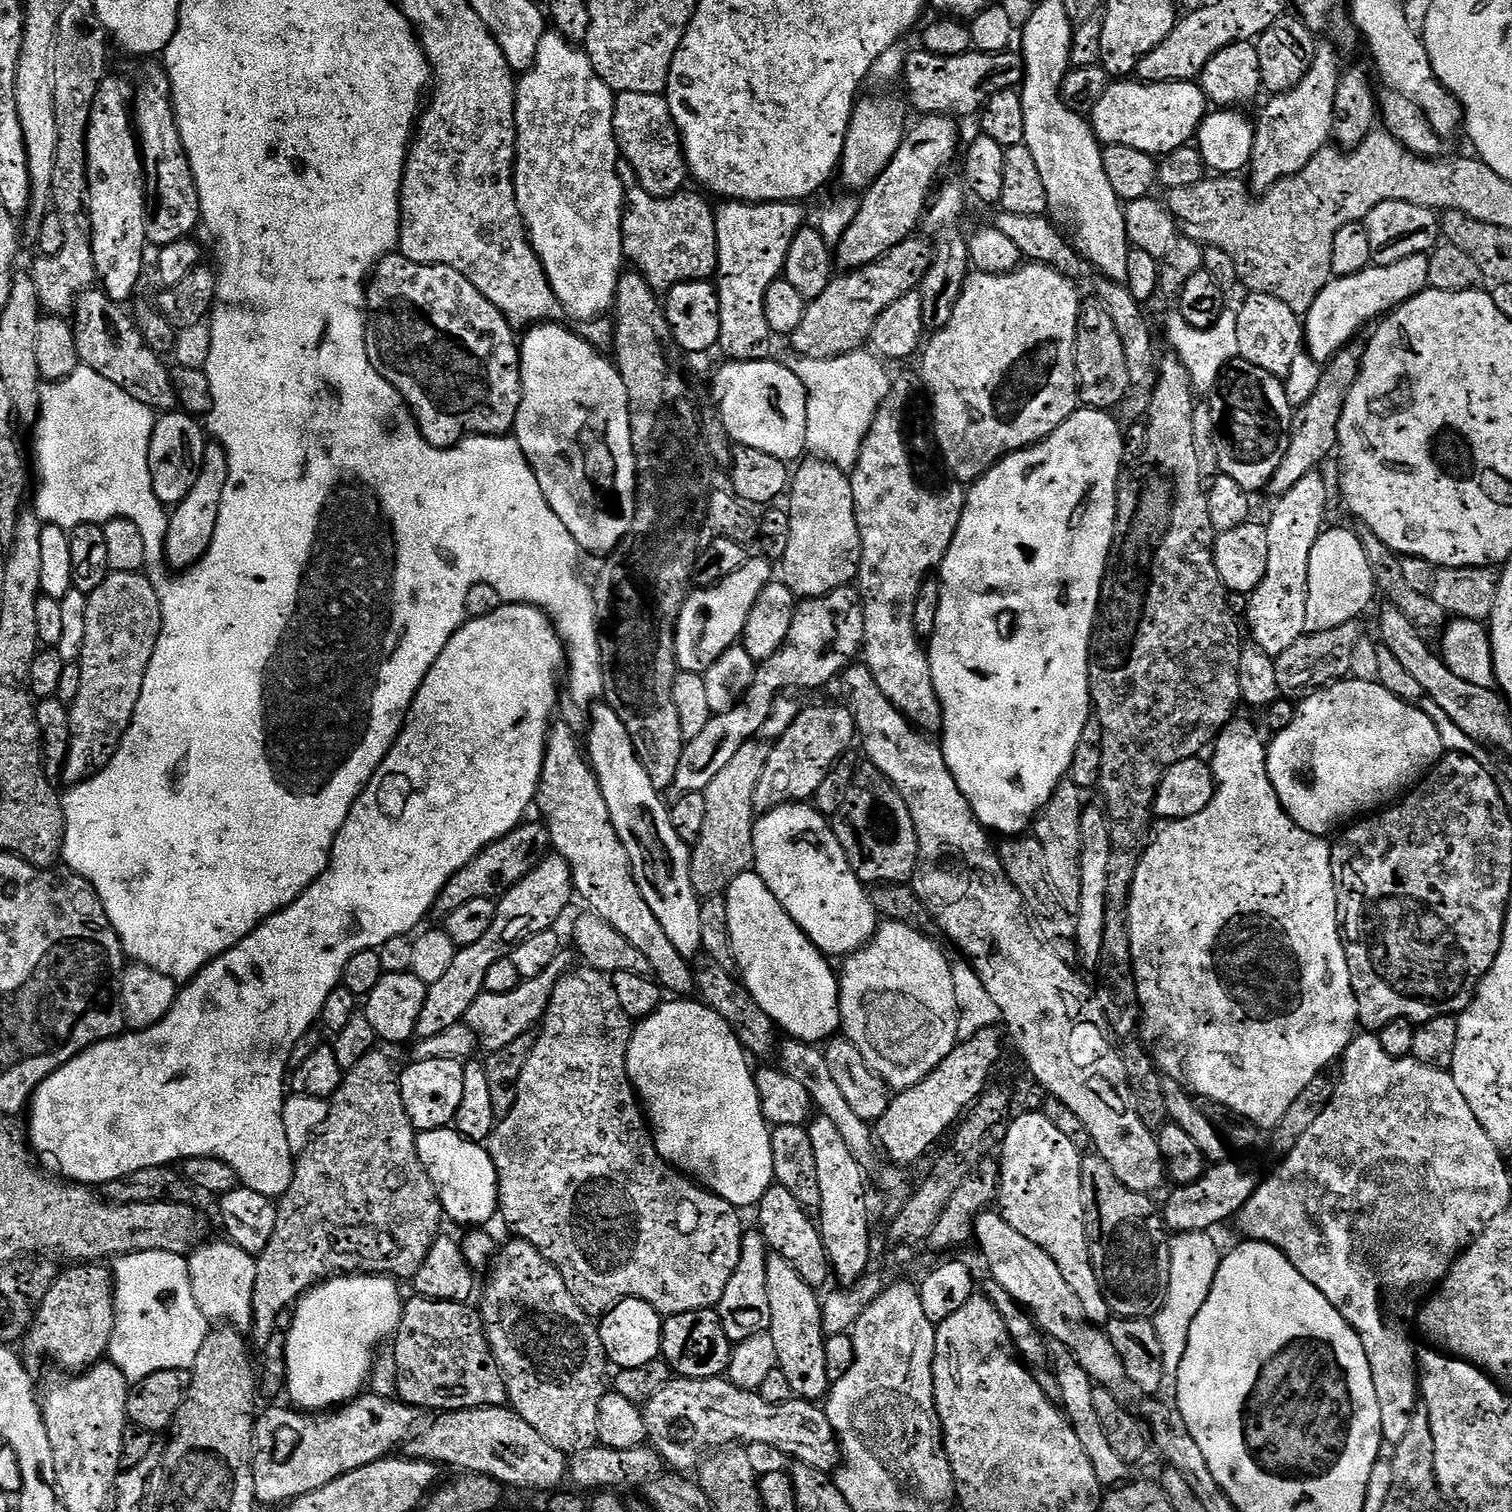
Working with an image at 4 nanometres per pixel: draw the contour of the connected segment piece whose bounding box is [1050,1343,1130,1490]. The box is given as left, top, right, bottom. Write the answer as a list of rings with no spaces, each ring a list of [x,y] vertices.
[[[1058,1343],[1051,1345],[1052,1369],[1058,1378],[1058,1390],[1060,1391],[1059,1403],[1062,1405],[1063,1415],[1067,1423],[1072,1425],[1074,1434],[1078,1434],[1078,1442],[1082,1442],[1082,1450],[1088,1456],[1092,1467],[1092,1475],[1096,1477],[1097,1485],[1101,1489],[1111,1490],[1129,1479],[1130,1465],[1118,1456],[1117,1451],[1110,1446],[1110,1441],[1103,1429],[1102,1421],[1098,1418],[1097,1408],[1094,1407],[1094,1392],[1097,1385],[1092,1383],[1090,1374],[1078,1366],[1074,1354],[1066,1350],[1066,1346]]]

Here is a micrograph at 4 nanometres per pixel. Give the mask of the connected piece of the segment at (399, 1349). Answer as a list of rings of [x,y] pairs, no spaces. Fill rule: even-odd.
[[[418,1295],[411,1299],[403,1301],[404,1312],[394,1337],[395,1395],[413,1408],[433,1408],[436,1414],[507,1405],[508,1387],[496,1365],[479,1311],[454,1300],[427,1300]]]

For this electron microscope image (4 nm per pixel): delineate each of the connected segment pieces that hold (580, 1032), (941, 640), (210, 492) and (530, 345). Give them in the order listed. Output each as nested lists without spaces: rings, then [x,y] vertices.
[[[569,971],[561,976],[554,986],[554,994],[550,998],[542,1027],[539,1029],[540,1037],[537,1038],[536,1045],[527,1053],[527,1060],[520,1077],[515,1082],[517,1096],[513,1109],[506,1119],[495,1125],[495,1131],[487,1145],[498,1178],[499,1215],[501,1217],[504,1215],[513,1237],[533,1244],[552,1263],[553,1269],[562,1274],[570,1294],[574,1294],[578,1306],[582,1306],[582,1310],[586,1313],[603,1314],[620,1300],[633,1298],[644,1300],[650,1306],[654,1306],[654,1310],[664,1318],[674,1314],[686,1314],[690,1310],[716,1308],[722,1294],[726,1294],[726,1282],[730,1282],[738,1266],[740,1247],[746,1231],[745,1225],[740,1225],[741,1213],[730,1202],[726,1202],[722,1197],[709,1192],[703,1186],[696,1185],[689,1177],[677,1172],[658,1154],[646,1113],[635,1088],[632,1087],[632,1079],[628,1077],[630,1017],[622,1010],[622,1002],[618,1002],[618,994],[611,979],[602,972],[585,971]]]
[[[1077,407],[1076,413],[1069,420],[1062,422],[1058,430],[1054,430],[1039,444],[1023,448],[1021,452],[1009,452],[991,470],[984,473],[967,489],[958,530],[938,569],[938,580],[941,584],[940,605],[926,651],[934,678],[934,690],[944,712],[944,757],[954,782],[958,782],[958,790],[966,798],[966,802],[970,802],[972,813],[979,818],[985,829],[993,833],[1001,832],[1000,836],[1004,838],[1019,837],[1033,827],[1034,821],[1050,802],[1056,788],[1069,775],[1072,764],[1077,763],[1076,751],[1080,748],[1080,739],[1088,728],[1088,719],[1091,721],[1094,716],[1092,691],[1088,685],[1088,662],[1092,633],[1100,610],[1100,587],[1112,554],[1112,540],[1116,536],[1116,490],[1120,487],[1120,463],[1124,460],[1124,436],[1112,415],[1108,410]]]
[[[211,442],[205,443],[202,470],[194,482],[194,490],[184,495],[184,499],[175,505],[170,516],[168,537],[164,539],[164,558],[169,569],[193,568],[208,552],[218,526],[218,518],[222,510],[222,494],[229,475],[228,456],[224,453],[223,446]]]
[[[545,322],[543,324],[535,325],[530,328],[521,339],[520,342],[520,384],[521,384],[521,395],[520,395],[520,404],[518,410],[518,418],[516,419],[516,426],[514,429],[514,438],[519,442],[521,450],[526,454],[529,464],[532,466],[532,469],[535,470],[535,477],[538,478],[538,484],[542,488],[542,492],[546,494],[547,500],[550,502],[551,509],[554,510],[555,514],[558,515],[563,522],[563,525],[570,531],[572,536],[571,541],[574,544],[578,544],[582,549],[592,552],[594,554],[600,554],[600,556],[607,555],[617,547],[624,540],[626,533],[629,532],[629,526],[633,524],[633,516],[636,513],[636,502],[638,499],[639,493],[639,472],[637,470],[636,454],[633,450],[633,432],[632,432],[632,422],[630,420],[630,410],[629,410],[629,394],[626,391],[626,386],[624,379],[621,376],[619,368],[615,363],[607,356],[603,351],[593,347],[588,340],[584,339],[583,335],[579,333],[574,334],[572,331],[562,327],[562,324],[556,322]]]

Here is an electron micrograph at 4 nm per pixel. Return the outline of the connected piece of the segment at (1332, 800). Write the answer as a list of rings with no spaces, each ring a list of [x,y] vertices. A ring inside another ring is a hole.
[[[1345,678],[1335,684],[1328,685],[1327,688],[1322,688],[1305,695],[1300,702],[1300,709],[1297,710],[1296,717],[1273,738],[1272,744],[1270,740],[1270,743],[1267,745],[1268,773],[1270,774],[1274,790],[1278,794],[1278,798],[1282,802],[1282,806],[1286,810],[1288,817],[1299,828],[1315,836],[1331,837],[1330,834],[1335,828],[1341,827],[1340,829],[1343,829],[1345,826],[1351,825],[1357,818],[1367,817],[1369,814],[1391,805],[1397,798],[1403,797],[1413,785],[1423,781],[1424,777],[1440,763],[1442,757],[1445,755],[1446,749],[1442,738],[1438,734],[1434,722],[1430,722],[1428,715],[1415,703],[1407,700],[1399,700],[1394,694],[1390,694],[1390,690],[1386,690],[1378,682],[1372,683],[1370,681],[1360,681],[1355,678]]]

